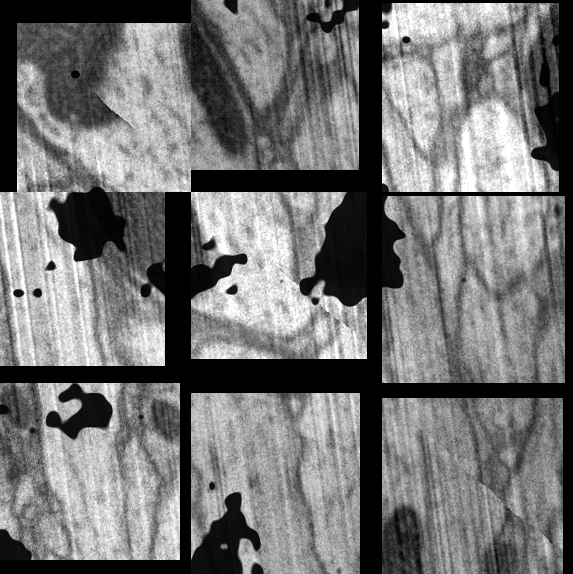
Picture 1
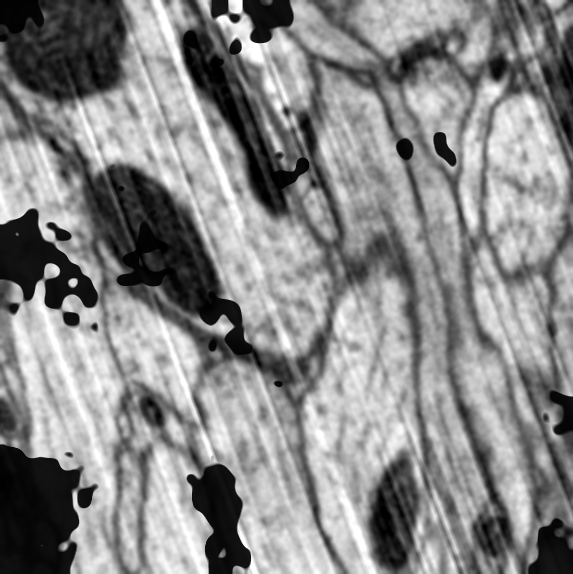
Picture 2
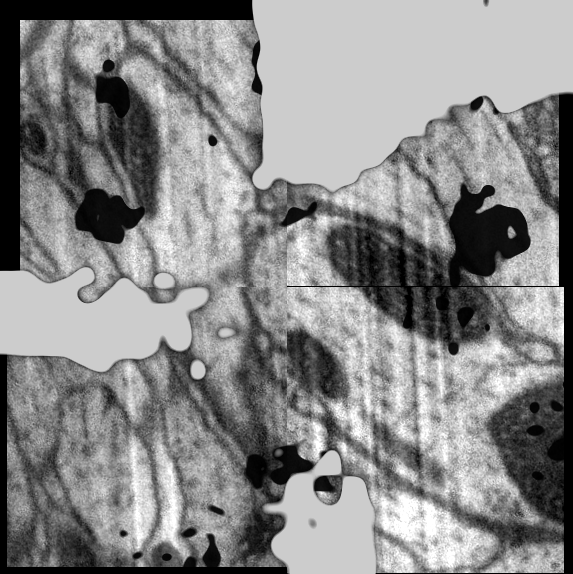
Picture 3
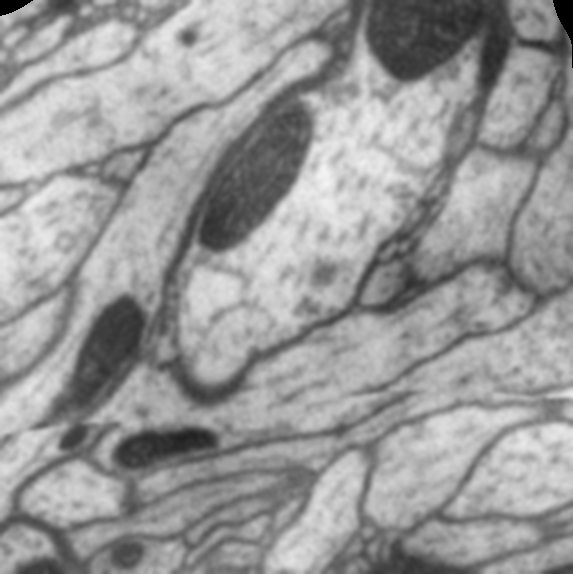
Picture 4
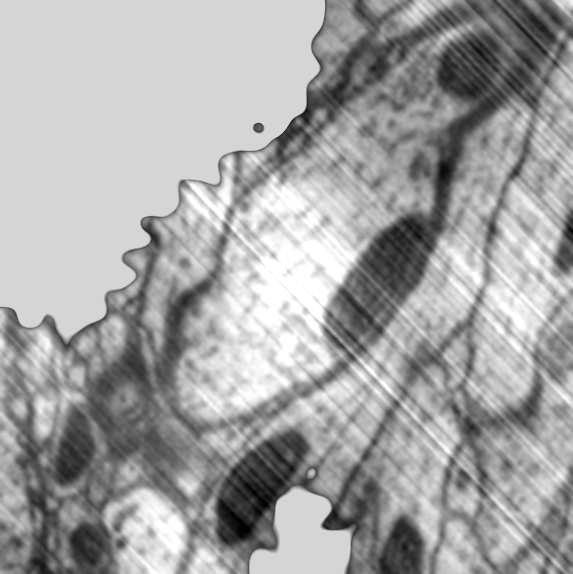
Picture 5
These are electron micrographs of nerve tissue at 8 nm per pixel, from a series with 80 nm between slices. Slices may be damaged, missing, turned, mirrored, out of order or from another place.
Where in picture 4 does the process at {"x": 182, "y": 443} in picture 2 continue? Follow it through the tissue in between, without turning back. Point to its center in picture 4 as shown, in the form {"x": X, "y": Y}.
{"x": 119, "y": 169}

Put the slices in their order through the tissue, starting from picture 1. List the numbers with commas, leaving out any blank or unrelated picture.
1, 2, 3, 4, 5

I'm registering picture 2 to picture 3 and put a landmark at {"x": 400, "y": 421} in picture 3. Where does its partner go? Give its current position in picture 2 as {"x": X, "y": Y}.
{"x": 215, "y": 118}

